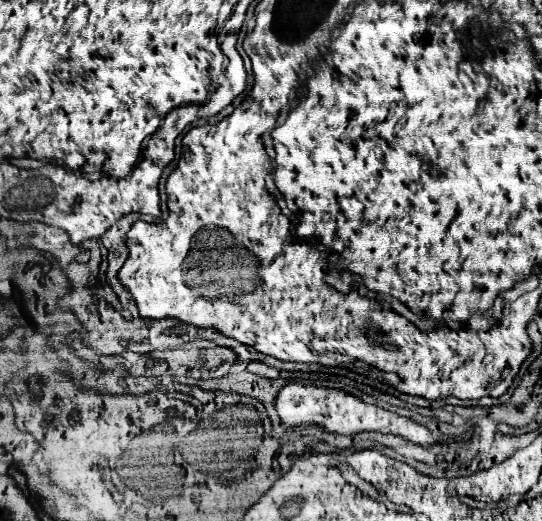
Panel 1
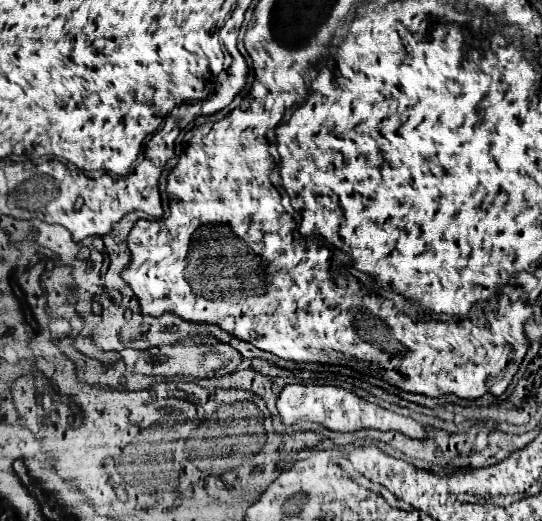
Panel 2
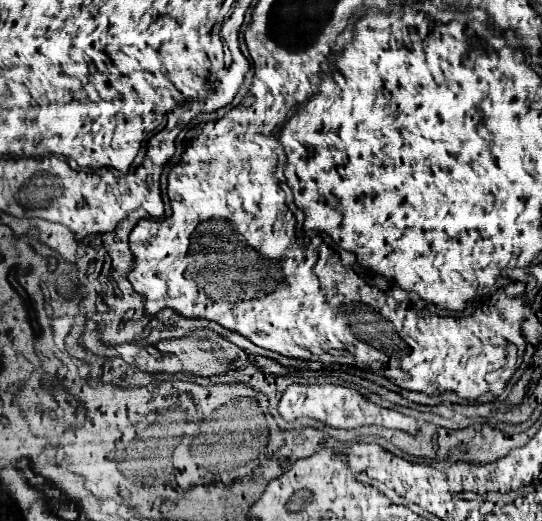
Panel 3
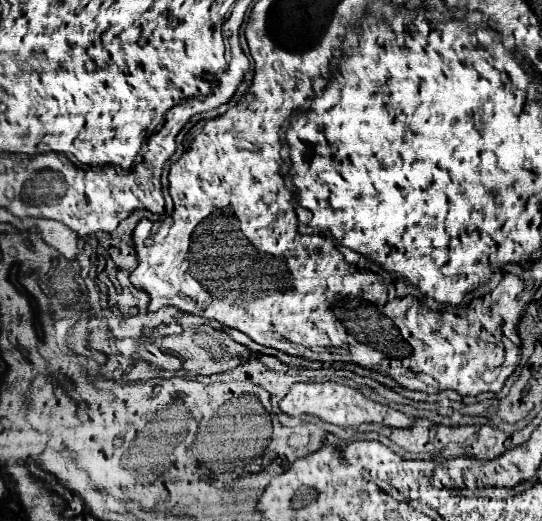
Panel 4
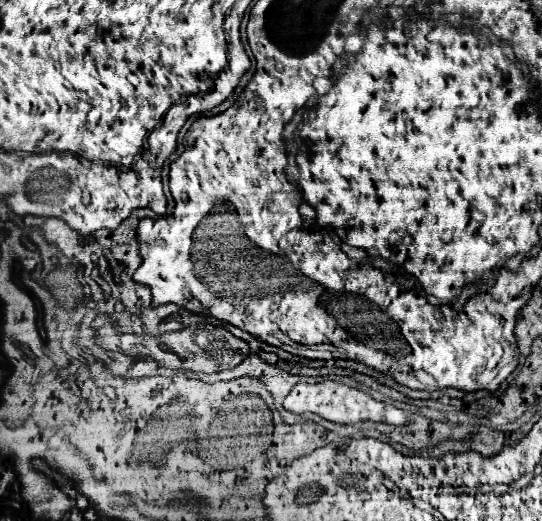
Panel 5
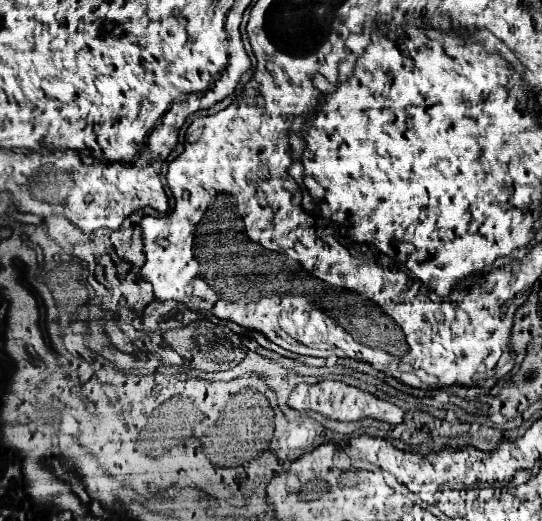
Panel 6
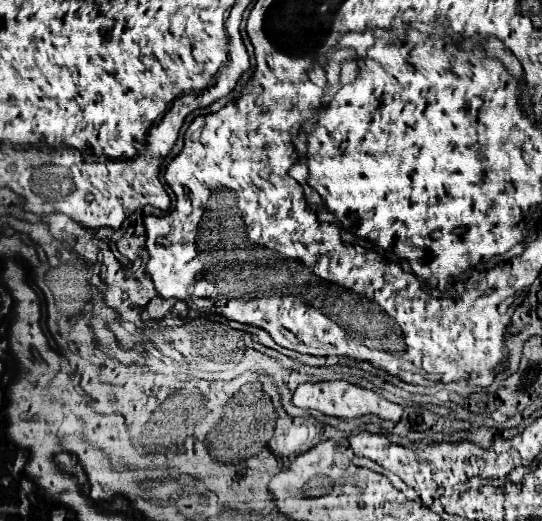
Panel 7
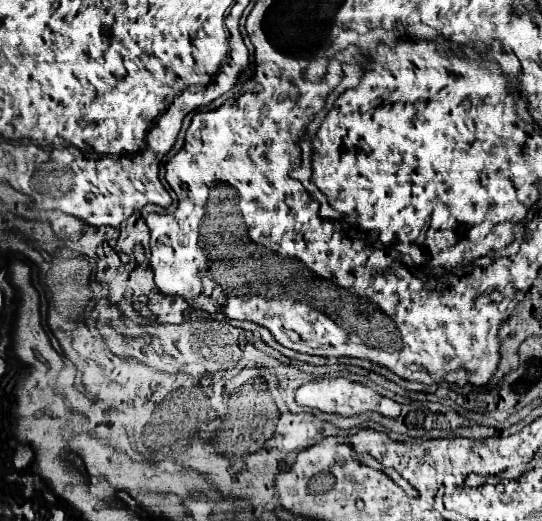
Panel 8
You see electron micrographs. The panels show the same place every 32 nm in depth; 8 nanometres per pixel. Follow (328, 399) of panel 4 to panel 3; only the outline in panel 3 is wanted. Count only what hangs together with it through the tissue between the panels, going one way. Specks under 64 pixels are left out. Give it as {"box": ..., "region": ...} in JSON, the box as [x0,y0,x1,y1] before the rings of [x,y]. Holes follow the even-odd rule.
{"box":[278,384,420,436],"region":[[[290,384],[280,402],[278,402],[278,412],[286,422],[292,422],[296,418],[312,418],[312,420],[320,420],[326,426],[332,428],[344,428],[344,430],[352,430],[352,428],[360,428],[360,426],[382,426],[382,428],[392,428],[392,430],[402,430],[408,432],[412,436],[416,436],[420,432],[420,424],[418,420],[398,414],[394,410],[382,408],[378,404],[372,404],[370,400],[366,400],[364,396],[360,396],[356,390],[352,388],[344,388],[344,386],[334,386],[334,384]]]}

